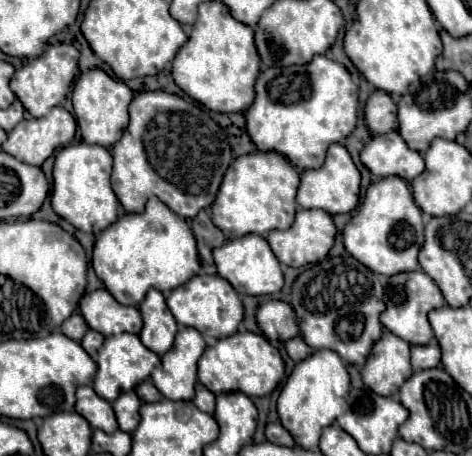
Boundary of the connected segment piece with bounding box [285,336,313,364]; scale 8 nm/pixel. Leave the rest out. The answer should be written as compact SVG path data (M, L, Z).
M301 336L291 338L289 342L285 342L285 350L289 354L289 358L297 364L301 360L305 360L309 354L313 354L313 350L309 350L309 346L305 346L305 340Z

